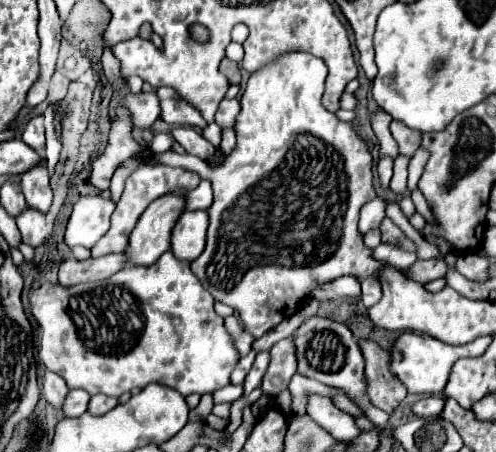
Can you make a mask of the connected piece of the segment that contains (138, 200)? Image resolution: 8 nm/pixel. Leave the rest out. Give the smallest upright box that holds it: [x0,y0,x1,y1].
[91,164,201,258]

